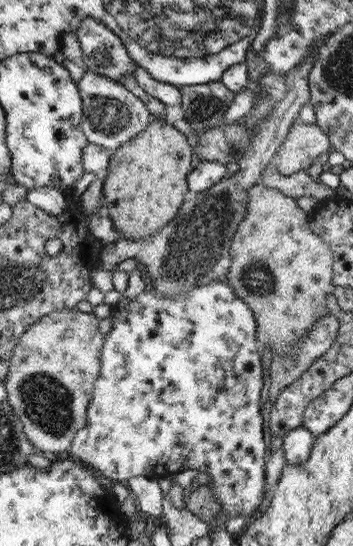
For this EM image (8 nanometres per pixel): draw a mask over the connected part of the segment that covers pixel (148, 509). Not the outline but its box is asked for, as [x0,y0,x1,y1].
[128,476,165,516]

